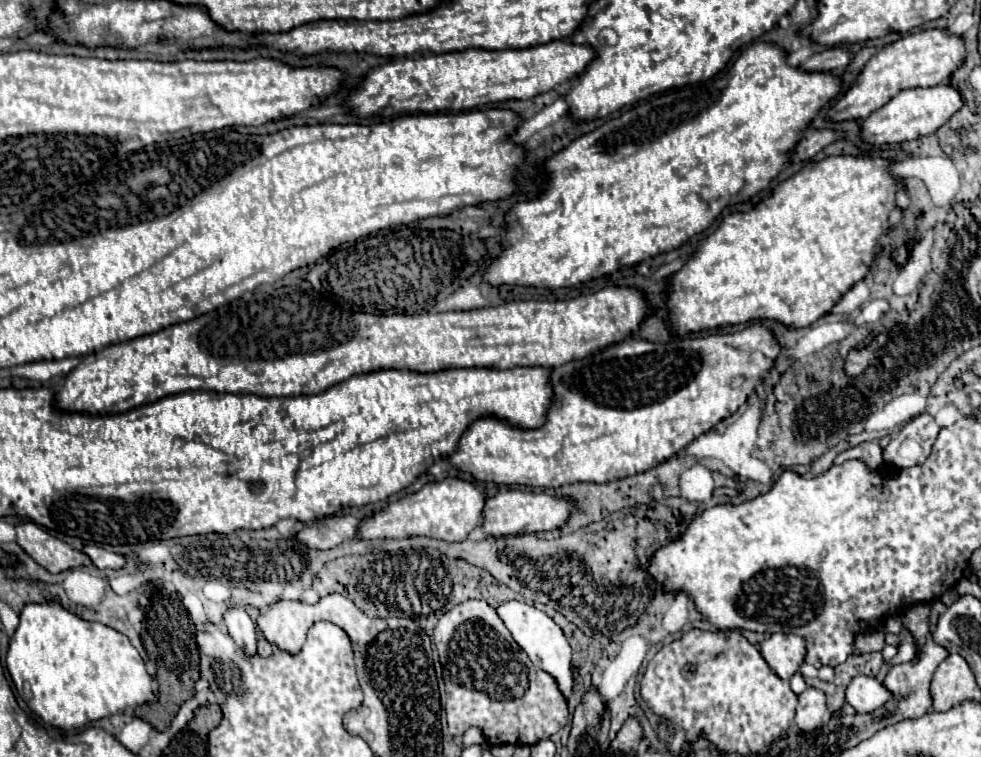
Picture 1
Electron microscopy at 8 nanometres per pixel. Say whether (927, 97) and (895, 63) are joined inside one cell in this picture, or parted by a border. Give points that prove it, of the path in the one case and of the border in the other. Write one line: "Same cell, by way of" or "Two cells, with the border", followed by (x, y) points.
Two cells, with the border (892, 100), (902, 90), (938, 86), (938, 84), (943, 84), (945, 81), (950, 81)

